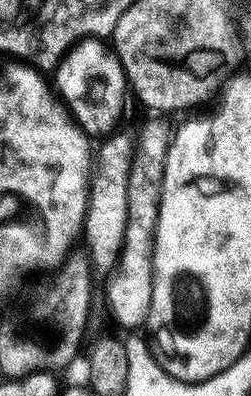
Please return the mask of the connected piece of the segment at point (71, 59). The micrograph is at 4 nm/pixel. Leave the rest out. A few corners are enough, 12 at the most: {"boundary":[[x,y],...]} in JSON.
{"boundary":[[83,37],[53,70],[87,137],[113,134],[128,82],[105,40]]}

